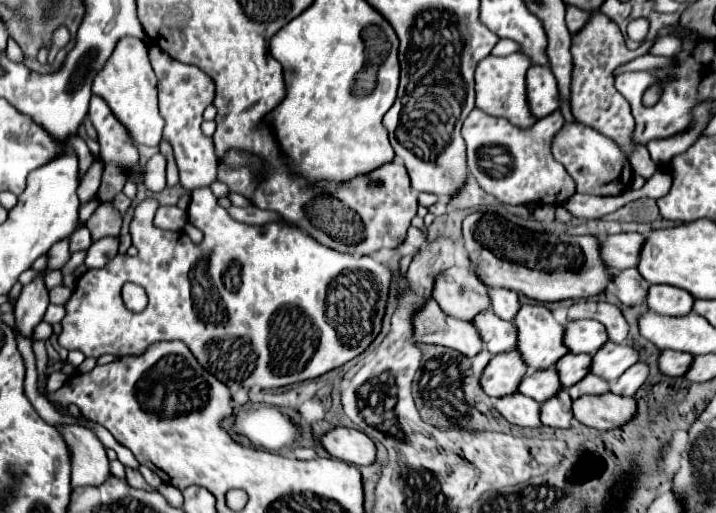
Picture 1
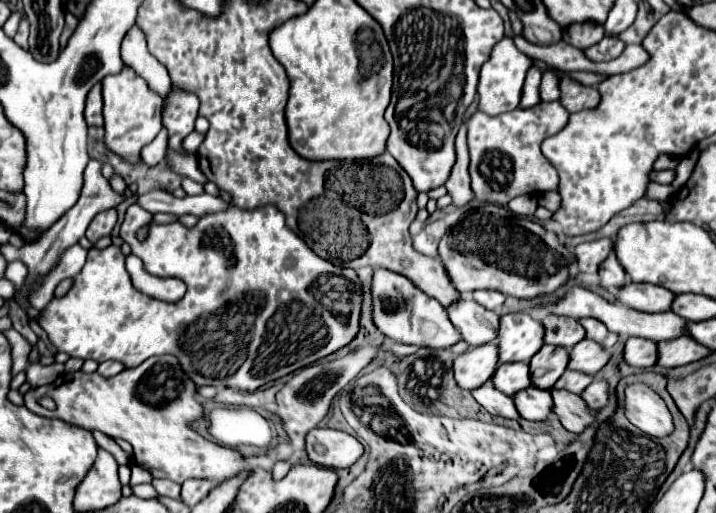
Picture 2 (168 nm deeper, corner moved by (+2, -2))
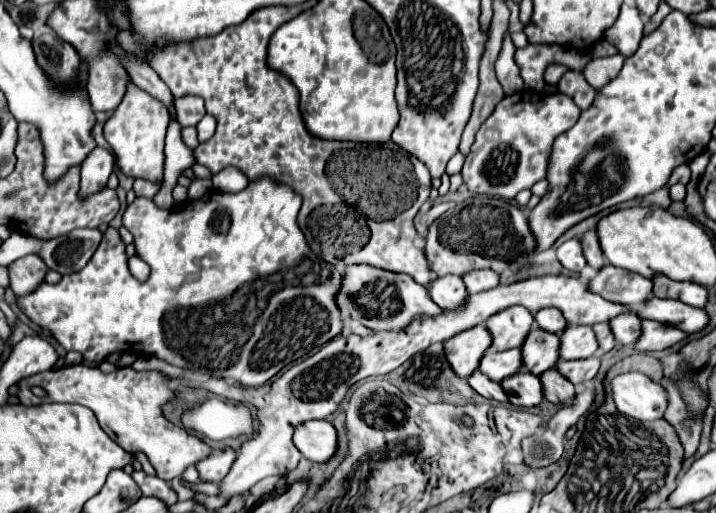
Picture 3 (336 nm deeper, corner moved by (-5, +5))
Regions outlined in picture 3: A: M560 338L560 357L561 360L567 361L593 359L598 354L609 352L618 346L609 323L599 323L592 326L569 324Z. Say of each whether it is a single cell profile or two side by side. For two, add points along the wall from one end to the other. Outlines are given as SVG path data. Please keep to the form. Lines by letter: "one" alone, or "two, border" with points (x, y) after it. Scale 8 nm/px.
A: two, border (592, 326), (596, 340), (599, 353)

